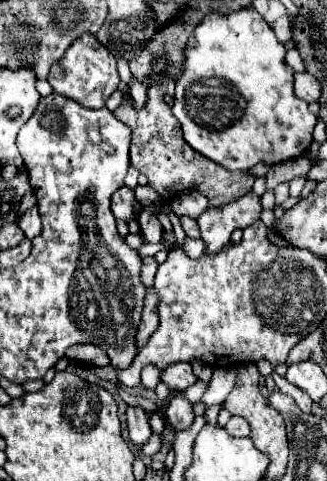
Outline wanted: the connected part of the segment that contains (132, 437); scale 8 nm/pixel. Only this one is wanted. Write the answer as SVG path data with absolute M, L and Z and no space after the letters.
M129 407L127 409L127 431L129 431L129 441L135 447L143 447L145 441L151 437L151 427L147 421L147 413L141 407Z

